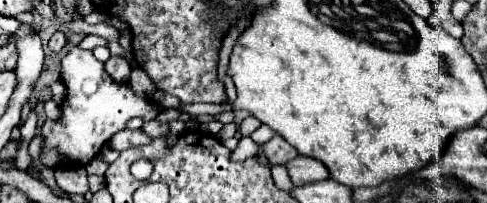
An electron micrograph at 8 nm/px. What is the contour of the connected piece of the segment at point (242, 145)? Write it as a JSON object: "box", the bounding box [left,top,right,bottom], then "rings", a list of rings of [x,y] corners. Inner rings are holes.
{"box":[232,138,258,160],"rings":[[[240,138],[238,146],[232,150],[232,160],[244,160],[252,158],[258,152],[258,146],[250,138]]]}

